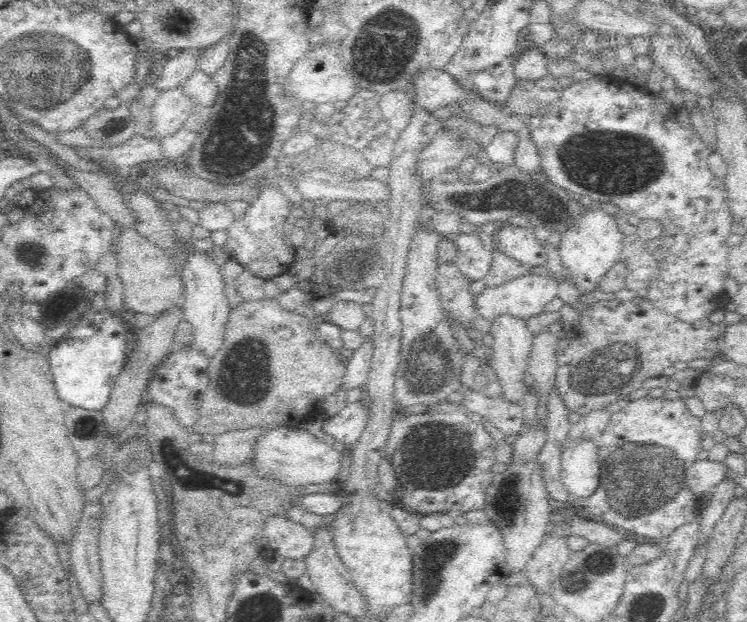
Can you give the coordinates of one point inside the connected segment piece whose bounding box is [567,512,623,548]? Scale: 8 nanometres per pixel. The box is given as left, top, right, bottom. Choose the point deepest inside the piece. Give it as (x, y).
(595, 532)

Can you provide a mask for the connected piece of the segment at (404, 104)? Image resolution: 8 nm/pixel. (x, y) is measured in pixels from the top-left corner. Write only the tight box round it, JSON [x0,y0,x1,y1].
[378,91,413,141]

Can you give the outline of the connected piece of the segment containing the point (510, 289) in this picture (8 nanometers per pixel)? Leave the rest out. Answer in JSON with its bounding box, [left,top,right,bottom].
[476,274,559,322]

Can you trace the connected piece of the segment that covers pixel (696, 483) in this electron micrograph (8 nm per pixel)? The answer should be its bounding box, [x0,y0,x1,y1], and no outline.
[685,459,727,498]

